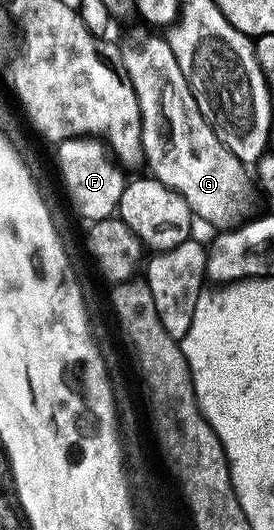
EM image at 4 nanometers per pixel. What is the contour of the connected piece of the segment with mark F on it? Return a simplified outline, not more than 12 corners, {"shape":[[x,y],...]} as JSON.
{"shape":[[92,136],[55,143],[63,193],[89,223],[120,208],[126,175]]}

